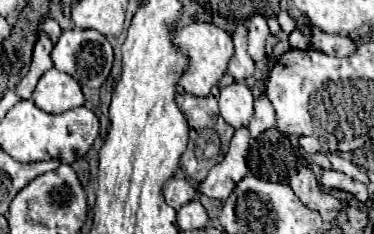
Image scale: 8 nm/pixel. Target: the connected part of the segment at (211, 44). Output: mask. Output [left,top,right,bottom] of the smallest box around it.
[174,23,234,97]

